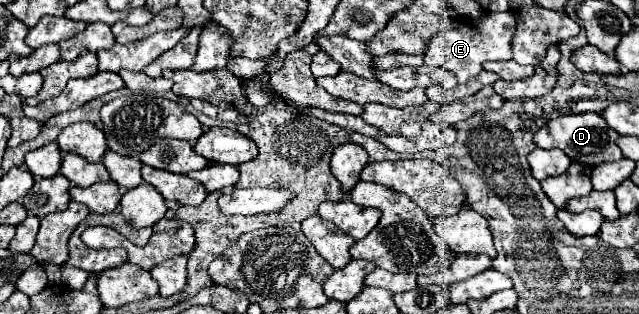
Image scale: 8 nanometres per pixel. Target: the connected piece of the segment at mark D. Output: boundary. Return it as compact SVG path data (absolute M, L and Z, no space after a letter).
M580 113L580 115L566 115L548 121L540 131L534 133L534 143L544 149L562 149L572 161L582 163L582 165L600 165L608 161L620 161L622 153L620 147L616 145L618 133L606 125L602 115L598 113Z

